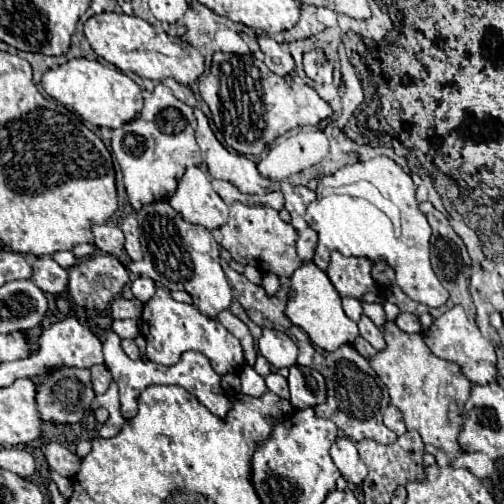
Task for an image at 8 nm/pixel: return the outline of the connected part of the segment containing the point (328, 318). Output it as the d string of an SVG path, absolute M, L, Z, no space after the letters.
M303 263L291 277L291 291L289 291L289 303L287 303L287 317L301 327L311 341L325 349L335 351L343 343L353 343L359 335L357 323L353 323L341 309L341 297L331 285L329 277L315 265L315 263Z

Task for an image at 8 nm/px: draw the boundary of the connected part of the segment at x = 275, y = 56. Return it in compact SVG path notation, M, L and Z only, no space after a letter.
M265 33L257 35L257 43L261 47L261 51L265 53L265 65L277 73L277 75L291 75L295 69L295 61L291 57L291 53L279 45L275 39L271 39Z

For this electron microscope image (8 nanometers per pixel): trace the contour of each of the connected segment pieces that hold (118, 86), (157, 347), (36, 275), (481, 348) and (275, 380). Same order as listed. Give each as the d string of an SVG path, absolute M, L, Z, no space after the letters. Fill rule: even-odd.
M71 59L57 69L51 69L43 75L41 81L45 93L59 103L63 103L69 111L79 113L85 121L97 125L97 127L107 127L107 129L117 129L131 121L141 109L143 109L143 95L141 87L121 73L117 67L108 67L99 61L89 61L89 59Z
M159 287L151 301L145 303L141 315L141 333L147 339L147 359L159 365L175 365L185 351L203 353L217 375L237 371L245 359L241 343L215 319L205 317L197 307L179 303L169 297L169 289Z
M43 256L35 260L32 265L32 280L44 292L58 295L66 290L68 272L59 266L52 257Z
M455 305L453 309L449 309L441 317L437 317L435 323L427 331L423 331L423 339L435 357L457 363L473 385L487 385L489 381L495 381L495 375L497 375L495 347L491 341L487 341L481 335L479 327L467 319L461 305Z
M269 373L265 377L265 383L267 383L267 389L273 391L275 395L283 397L283 399L289 399L289 387L287 387L287 379L279 373Z

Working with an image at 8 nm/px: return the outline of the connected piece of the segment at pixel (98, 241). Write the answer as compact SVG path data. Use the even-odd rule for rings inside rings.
M95 225L93 227L95 235L95 247L103 253L109 253L113 257L119 257L123 251L123 231L117 225Z

